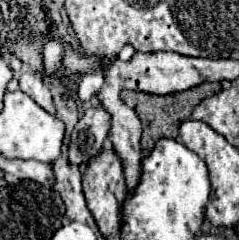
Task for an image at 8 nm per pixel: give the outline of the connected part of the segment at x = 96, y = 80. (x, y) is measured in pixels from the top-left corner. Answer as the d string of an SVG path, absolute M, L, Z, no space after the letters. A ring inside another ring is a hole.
M84 75L84 77L76 83L76 99L78 99L80 103L90 101L90 99L96 95L96 91L98 91L100 85L102 85L102 75Z

